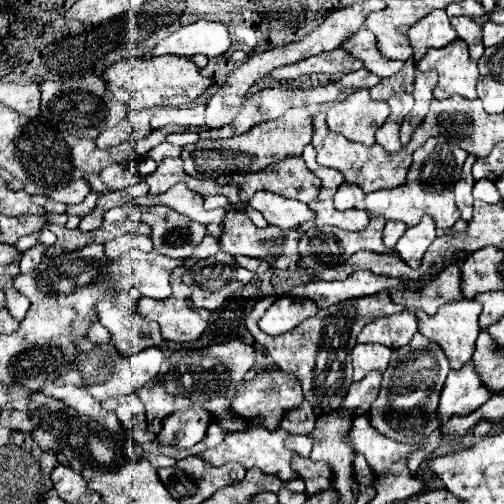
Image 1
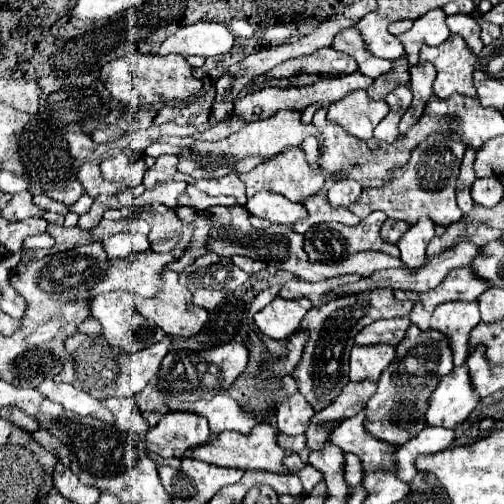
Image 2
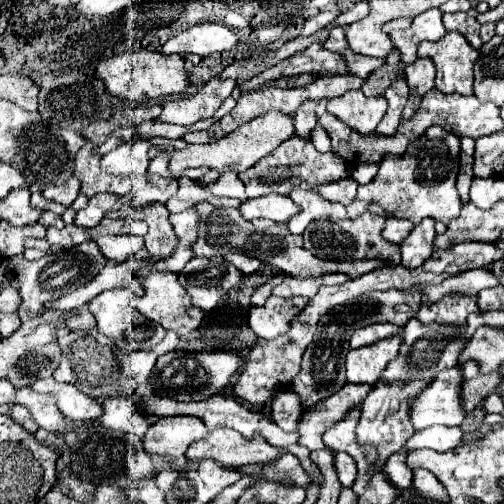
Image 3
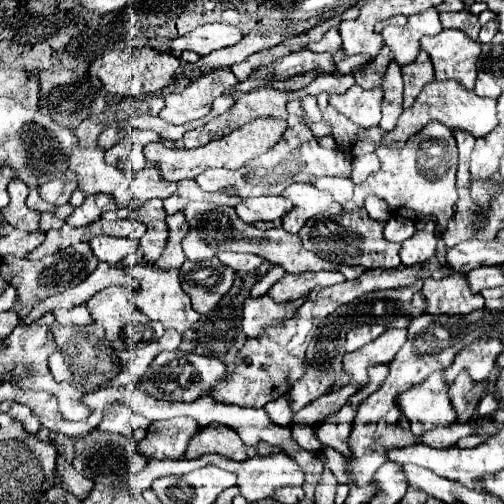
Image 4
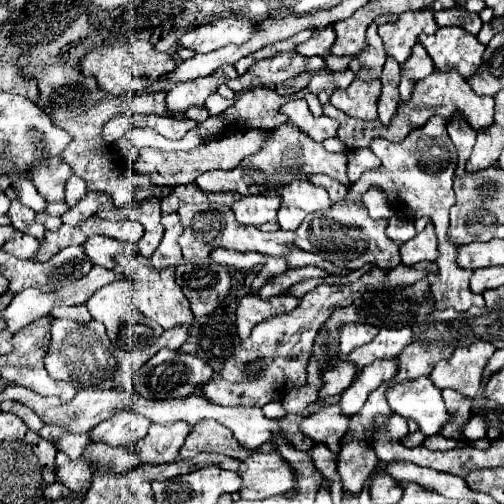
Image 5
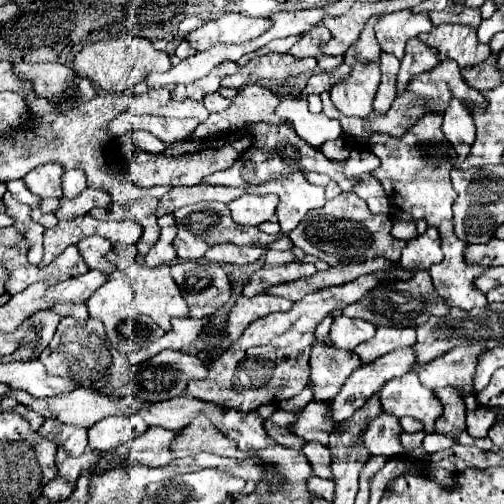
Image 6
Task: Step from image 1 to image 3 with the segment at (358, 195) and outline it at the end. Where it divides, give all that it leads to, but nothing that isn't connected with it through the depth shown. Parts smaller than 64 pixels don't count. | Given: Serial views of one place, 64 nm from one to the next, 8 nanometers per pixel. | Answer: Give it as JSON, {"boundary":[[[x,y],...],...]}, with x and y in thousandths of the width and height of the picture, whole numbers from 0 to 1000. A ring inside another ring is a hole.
{"boundary":[[[687,353],[687,357],[663,361],[663,365],[639,369],[635,385],[655,401],[675,401],[675,405],[690,409],[706,389],[706,373],[710,373],[710,361],[702,353]]]}

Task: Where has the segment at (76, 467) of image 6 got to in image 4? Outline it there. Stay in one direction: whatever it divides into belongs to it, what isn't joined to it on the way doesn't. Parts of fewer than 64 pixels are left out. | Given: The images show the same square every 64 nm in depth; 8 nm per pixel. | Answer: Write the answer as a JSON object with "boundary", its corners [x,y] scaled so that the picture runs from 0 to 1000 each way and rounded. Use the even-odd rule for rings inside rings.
{"boundary":[[[115,905],[115,929],[111,929],[111,952],[123,968],[131,968],[139,980],[147,980],[155,992],[167,992],[175,984],[175,972],[183,972],[187,956],[155,940],[143,921],[135,921],[123,905]]]}

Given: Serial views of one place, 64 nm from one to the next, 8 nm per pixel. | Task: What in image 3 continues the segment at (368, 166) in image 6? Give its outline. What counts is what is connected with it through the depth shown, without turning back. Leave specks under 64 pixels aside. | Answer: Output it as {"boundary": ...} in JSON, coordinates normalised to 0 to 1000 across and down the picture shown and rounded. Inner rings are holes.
{"boundary":[[[726,325],[726,329],[710,329],[710,333],[698,341],[698,349],[702,349],[702,357],[706,357],[710,365],[730,365],[730,361],[738,361],[738,353],[746,349],[746,341],[750,341],[750,329],[746,329],[746,325]]]}

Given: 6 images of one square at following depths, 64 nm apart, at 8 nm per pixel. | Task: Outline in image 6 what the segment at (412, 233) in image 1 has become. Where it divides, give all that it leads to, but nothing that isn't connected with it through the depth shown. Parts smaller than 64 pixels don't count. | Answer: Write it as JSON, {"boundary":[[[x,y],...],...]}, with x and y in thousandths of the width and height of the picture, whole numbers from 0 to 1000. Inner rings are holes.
{"boundary":[[[853,448],[841,464],[825,468],[825,476],[806,480],[806,488],[798,492],[798,512],[794,512],[794,528],[802,528],[806,536],[821,532],[821,528],[837,528],[837,532],[853,532],[857,524],[877,516],[877,496],[873,496],[873,468],[869,456],[861,448]]]}

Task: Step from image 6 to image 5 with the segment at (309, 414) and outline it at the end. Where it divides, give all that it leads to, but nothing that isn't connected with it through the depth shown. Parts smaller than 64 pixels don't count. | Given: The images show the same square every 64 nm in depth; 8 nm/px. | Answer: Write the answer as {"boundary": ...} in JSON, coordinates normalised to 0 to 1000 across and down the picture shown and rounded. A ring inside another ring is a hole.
{"boundary":[[[643,802],[631,817],[599,837],[599,857],[631,881],[647,881],[659,889],[659,897],[671,897],[675,873],[690,857],[690,833],[694,825],[675,825],[671,802]]]}

